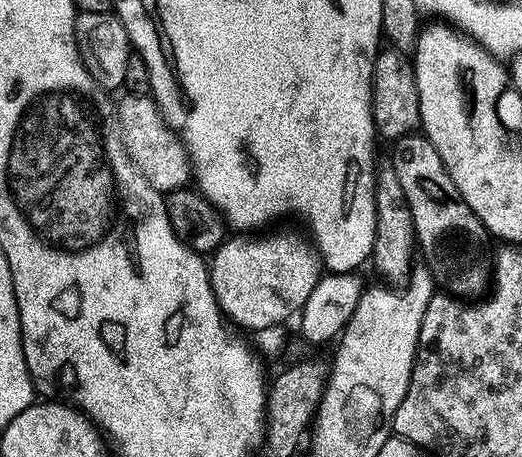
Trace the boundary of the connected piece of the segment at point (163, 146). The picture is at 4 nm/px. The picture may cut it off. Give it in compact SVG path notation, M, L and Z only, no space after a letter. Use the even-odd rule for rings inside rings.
M128 93L127 98L118 99L117 122L121 127L123 143L127 146L135 167L149 180L149 184L160 192L182 190L192 181L193 163L187 148L171 125L163 119L155 99L141 94Z

